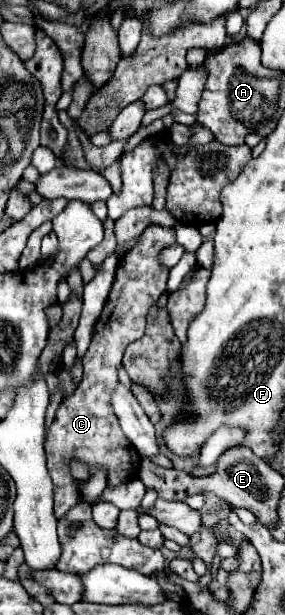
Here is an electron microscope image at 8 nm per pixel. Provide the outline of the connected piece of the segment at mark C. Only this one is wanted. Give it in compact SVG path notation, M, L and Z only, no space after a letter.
M147 228L141 234L141 240L137 248L129 250L117 264L115 282L109 294L109 300L99 316L99 322L95 324L95 334L91 340L91 346L83 358L83 380L79 388L73 392L73 396L67 396L57 416L49 428L47 440L45 440L45 452L47 452L47 470L53 480L53 494L55 494L55 516L61 518L73 508L79 500L77 482L67 472L67 460L77 458L91 464L93 472L99 468L107 468L109 472L109 486L117 486L125 480L131 480L137 476L139 462L137 462L137 450L125 434L121 432L121 426L117 424L117 416L113 416L113 408L109 404L109 392L113 392L113 384L117 382L117 366L123 360L125 348L141 338L145 334L145 320L149 308L161 298L167 286L167 270L159 266L159 252L167 246L175 244L175 232L173 228Z

